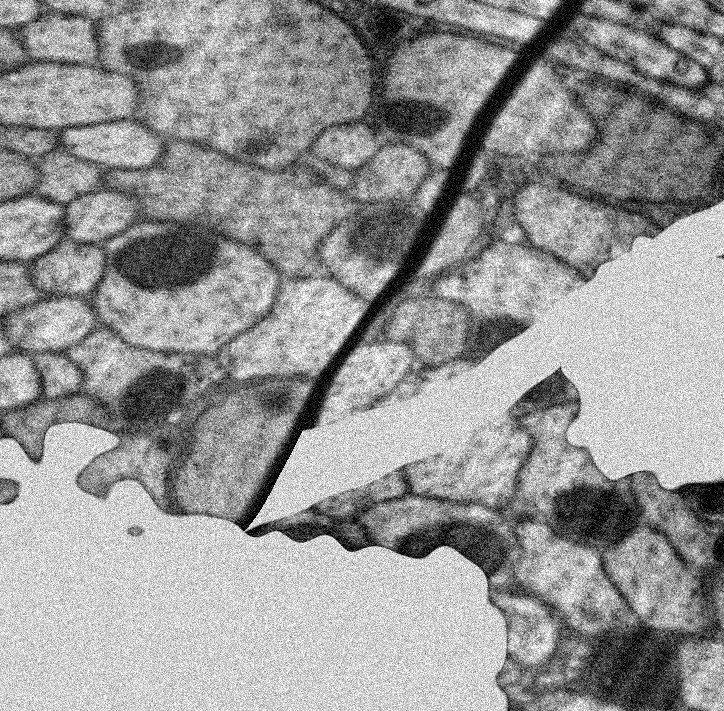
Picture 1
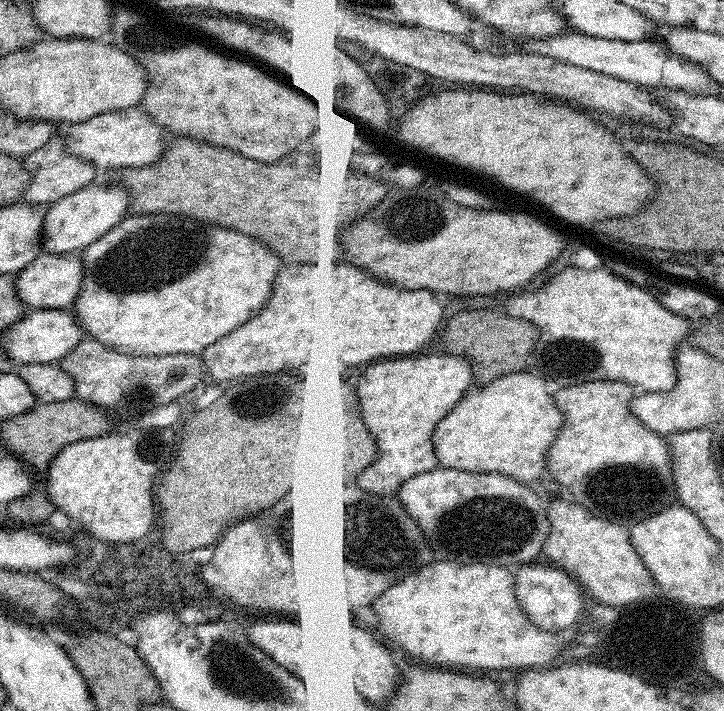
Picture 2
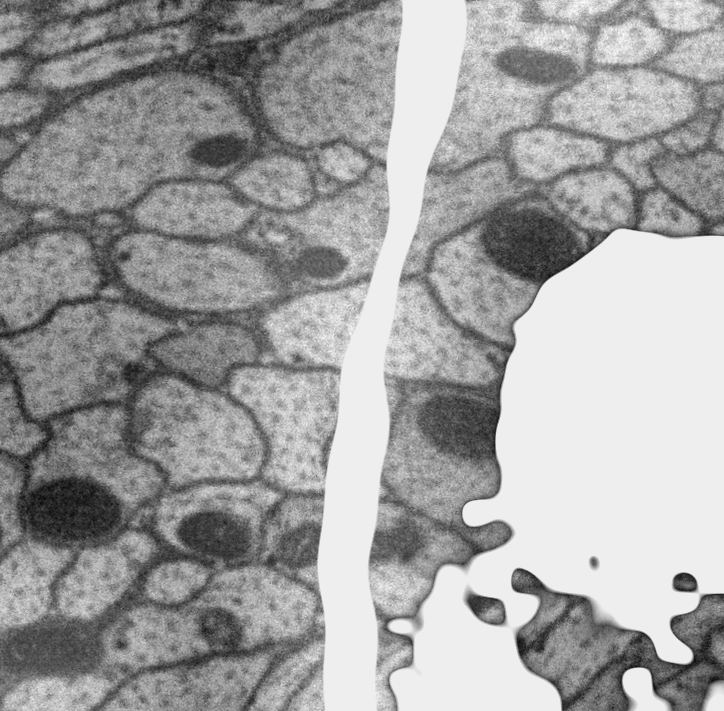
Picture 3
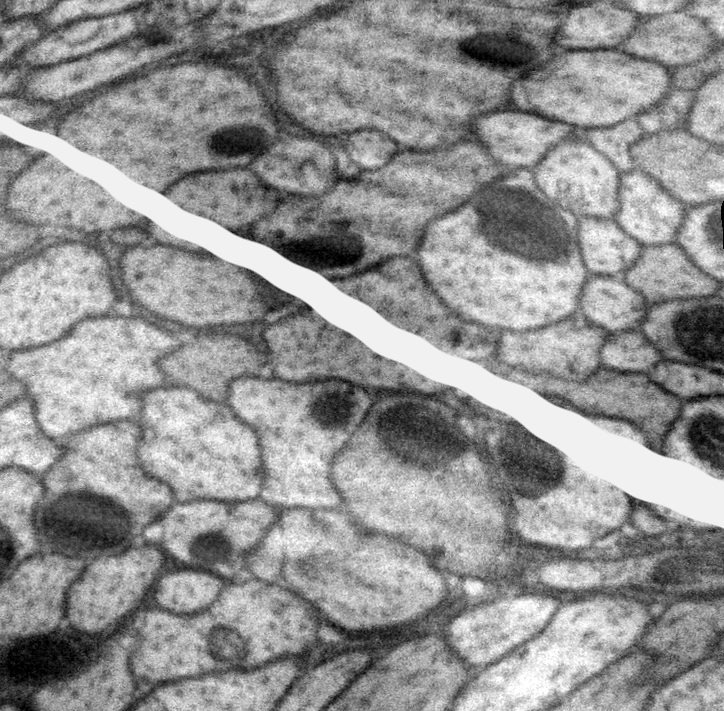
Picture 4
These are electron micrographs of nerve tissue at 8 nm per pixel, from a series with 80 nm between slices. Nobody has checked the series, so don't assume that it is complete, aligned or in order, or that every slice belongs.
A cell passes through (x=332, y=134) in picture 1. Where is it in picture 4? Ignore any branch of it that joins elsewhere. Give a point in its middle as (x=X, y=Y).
(x=370, y=150)

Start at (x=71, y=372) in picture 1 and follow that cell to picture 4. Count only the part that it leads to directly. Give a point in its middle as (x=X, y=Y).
(x=628, y=351)

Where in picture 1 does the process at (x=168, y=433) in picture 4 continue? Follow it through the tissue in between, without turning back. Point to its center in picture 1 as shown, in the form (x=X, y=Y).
(x=477, y=458)

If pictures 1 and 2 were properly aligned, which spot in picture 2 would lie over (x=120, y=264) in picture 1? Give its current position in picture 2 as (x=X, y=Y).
(x=91, y=276)

